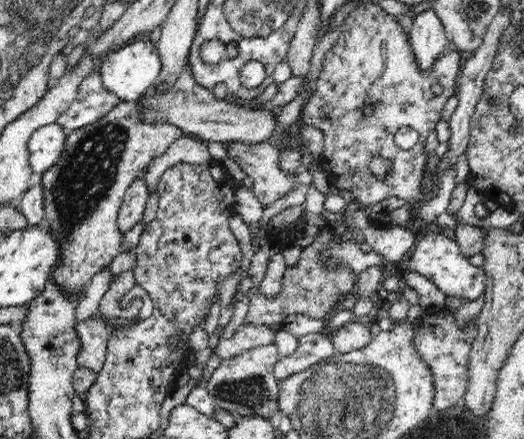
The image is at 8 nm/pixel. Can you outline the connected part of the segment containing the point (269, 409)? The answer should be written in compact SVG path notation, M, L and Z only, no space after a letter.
M276 344L253 347L228 359L223 359L211 374L205 386L218 408L236 416L262 416L268 418L279 411L277 397L280 383L274 375L273 367L278 361Z

